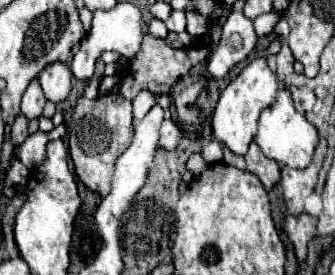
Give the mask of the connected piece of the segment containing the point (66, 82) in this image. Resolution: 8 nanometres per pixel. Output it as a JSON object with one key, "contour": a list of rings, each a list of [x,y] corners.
{"contour":[[[52,62],[52,66],[46,66],[40,72],[40,84],[46,94],[46,100],[52,102],[66,100],[66,96],[70,94],[70,80],[72,72],[70,66],[66,66],[64,62]]]}

